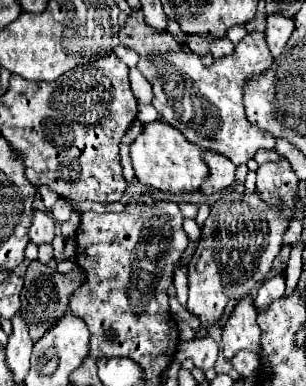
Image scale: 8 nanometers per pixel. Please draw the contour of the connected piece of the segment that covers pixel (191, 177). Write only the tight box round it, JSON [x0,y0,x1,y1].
[131,121,209,195]

